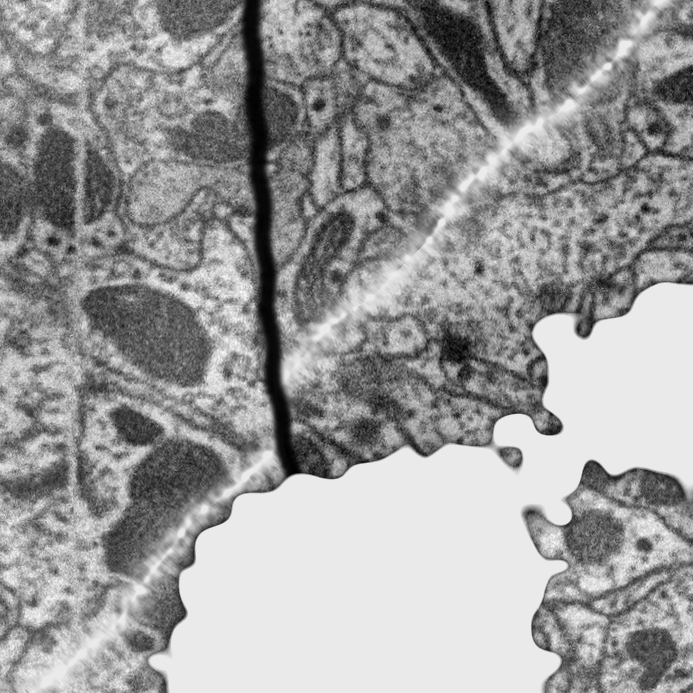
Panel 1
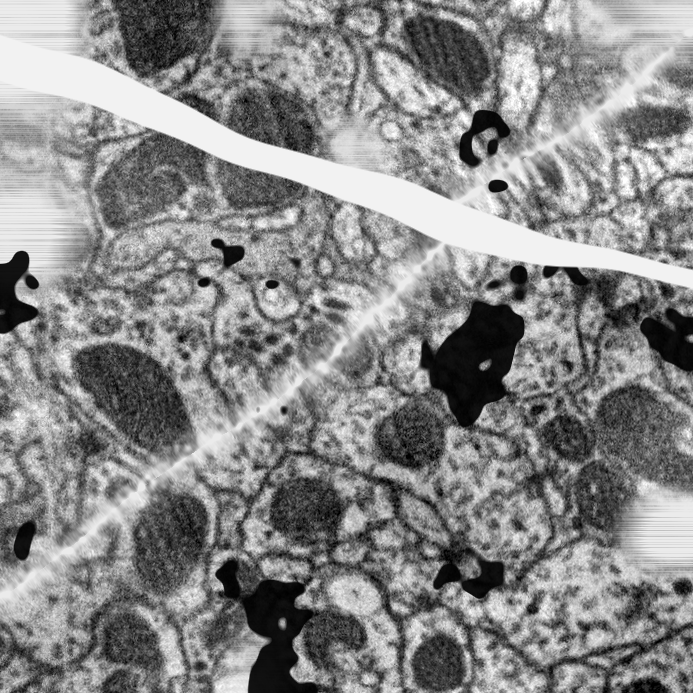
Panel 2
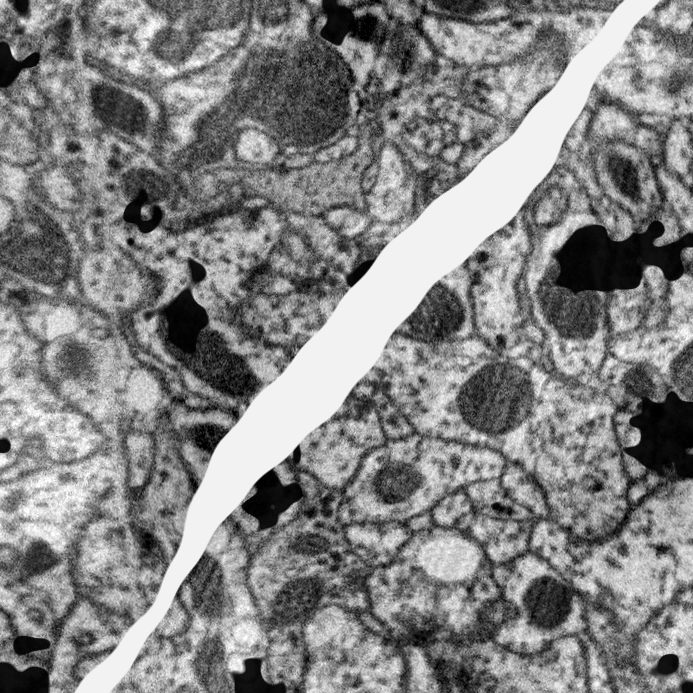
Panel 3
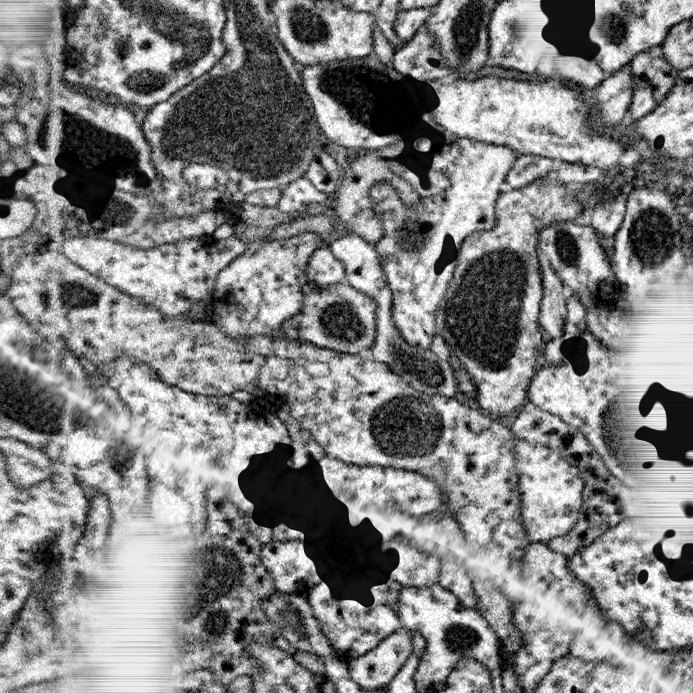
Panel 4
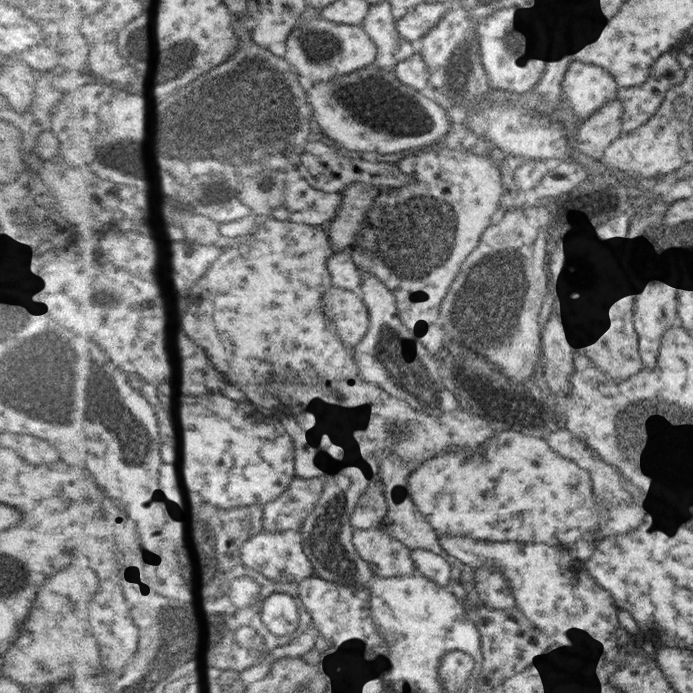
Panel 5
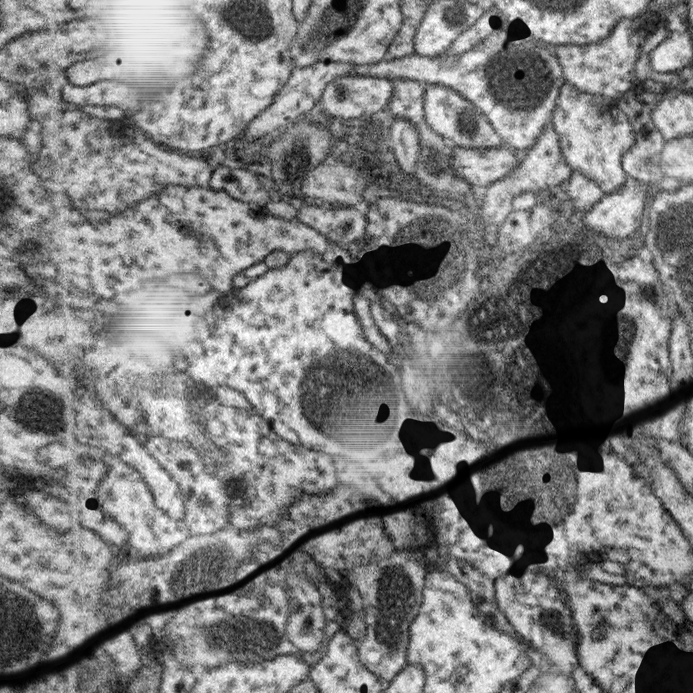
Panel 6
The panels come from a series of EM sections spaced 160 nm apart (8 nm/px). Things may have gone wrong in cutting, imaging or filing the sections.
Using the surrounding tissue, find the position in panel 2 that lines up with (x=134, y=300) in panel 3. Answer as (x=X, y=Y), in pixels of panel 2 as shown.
(x=69, y=349)

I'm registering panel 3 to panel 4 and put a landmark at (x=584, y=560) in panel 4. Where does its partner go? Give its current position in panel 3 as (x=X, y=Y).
(x=677, y=509)

